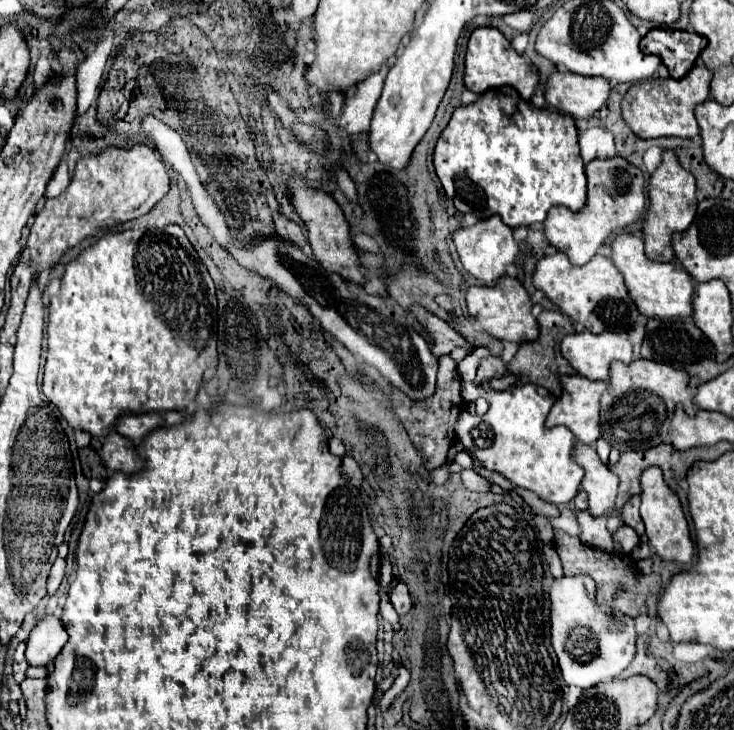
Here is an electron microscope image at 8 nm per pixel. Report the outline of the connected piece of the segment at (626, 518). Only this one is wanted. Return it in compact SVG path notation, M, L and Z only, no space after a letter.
M633 496L633 498L629 498L629 502L623 506L623 510L621 510L621 520L627 524L627 526L631 526L637 534L643 534L645 532L645 526L643 526L643 520L641 520L641 516L639 516L639 496Z

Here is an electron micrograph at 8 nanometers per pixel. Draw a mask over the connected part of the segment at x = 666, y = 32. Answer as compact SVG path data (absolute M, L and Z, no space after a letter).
M653 28L641 38L641 50L645 54L655 54L669 68L671 78L683 78L699 58L701 50L707 46L707 38L669 28Z

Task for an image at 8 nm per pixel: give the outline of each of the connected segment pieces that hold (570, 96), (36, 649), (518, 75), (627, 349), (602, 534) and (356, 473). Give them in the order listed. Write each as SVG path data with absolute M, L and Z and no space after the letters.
M553 72L545 84L547 106L563 114L569 114L573 118L591 118L605 104L609 92L611 92L611 86L605 78L589 78L573 72Z
M45 614L43 618L37 620L29 634L25 650L27 662L31 666L47 666L61 652L65 642L67 632L63 622L53 614Z
M477 28L467 44L463 82L465 88L475 94L483 94L497 86L513 86L523 100L529 100L539 84L539 74L535 66L513 50L511 42L497 28Z
M575 332L561 340L561 354L573 370L589 380L609 380L609 366L615 360L629 364L633 360L633 346L623 332L591 334Z
M579 512L581 542L587 546L597 546L599 550L613 550L613 538L605 528L605 516L593 518L589 512Z
M345 456L343 458L343 472L351 478L351 480L361 480L363 476L361 476L361 468L359 468L359 464L351 458L351 456Z

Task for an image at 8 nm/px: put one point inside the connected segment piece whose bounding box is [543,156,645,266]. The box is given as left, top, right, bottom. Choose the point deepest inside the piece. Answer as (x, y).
(615, 198)

